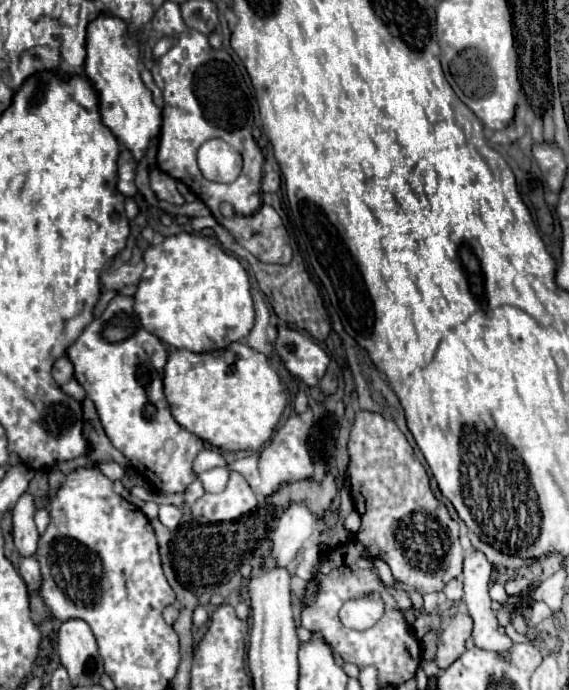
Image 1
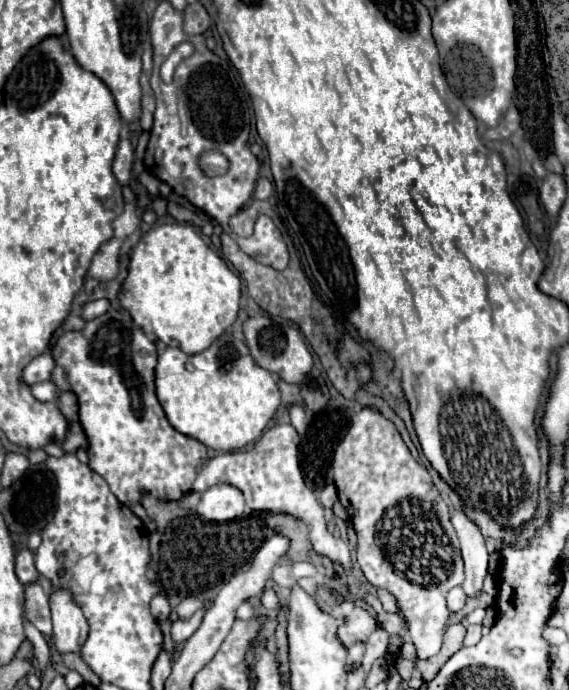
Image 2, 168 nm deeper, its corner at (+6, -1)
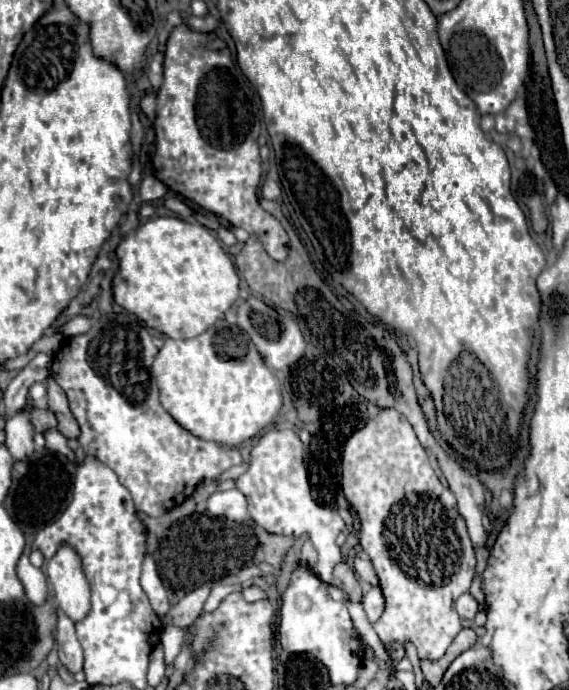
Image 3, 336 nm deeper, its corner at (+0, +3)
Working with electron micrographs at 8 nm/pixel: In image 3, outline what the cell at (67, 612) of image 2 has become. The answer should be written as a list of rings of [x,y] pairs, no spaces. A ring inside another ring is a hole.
[[[61,546],[49,560],[47,578],[53,584],[53,596],[59,608],[77,624],[89,614],[89,582],[83,576],[79,556],[71,548]]]

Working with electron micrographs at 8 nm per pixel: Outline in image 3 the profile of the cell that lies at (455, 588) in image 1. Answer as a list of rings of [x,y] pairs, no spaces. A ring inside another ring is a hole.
[[[469,592],[461,594],[461,596],[457,598],[457,612],[459,612],[461,618],[473,620],[473,616],[477,614],[477,600],[475,600]]]

